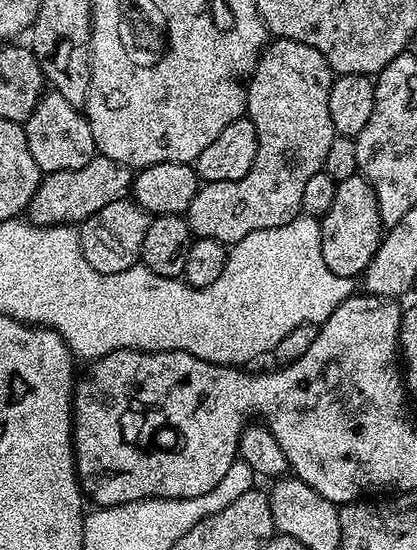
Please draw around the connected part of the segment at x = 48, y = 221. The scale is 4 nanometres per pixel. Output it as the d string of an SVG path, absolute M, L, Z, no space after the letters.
M97 154L82 169L53 171L40 180L34 197L28 203L27 222L36 227L63 227L79 225L89 219L98 209L110 205L110 201L129 198L134 175L122 163L115 163L105 155Z

